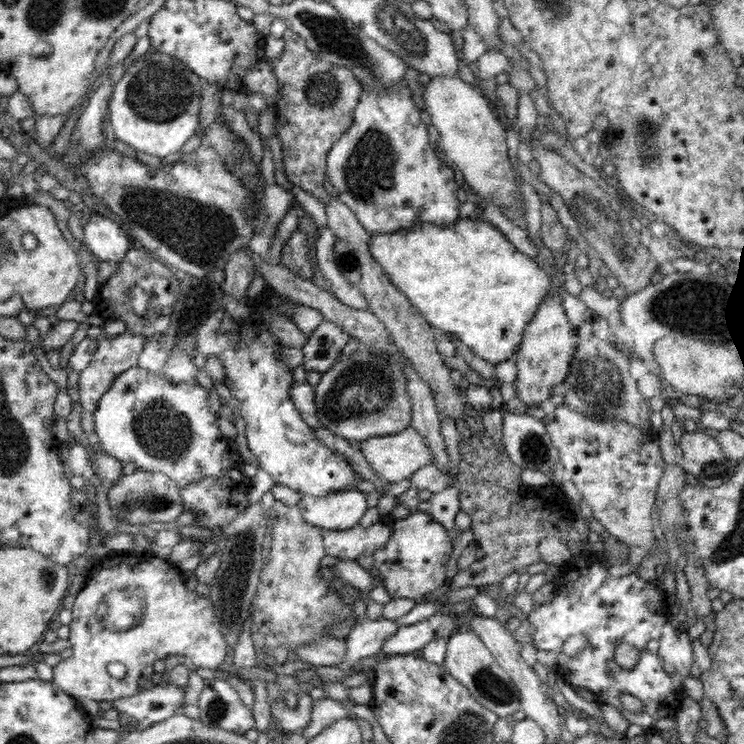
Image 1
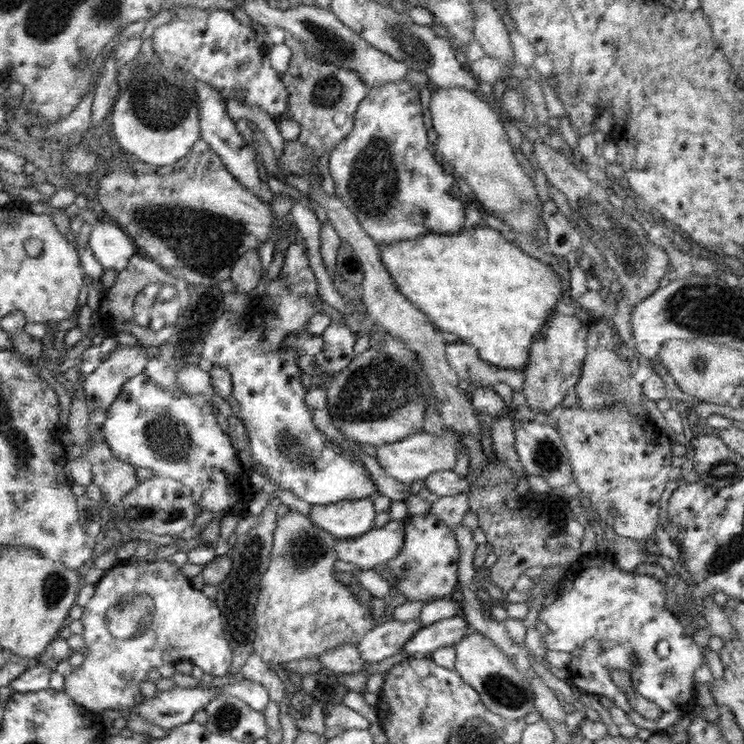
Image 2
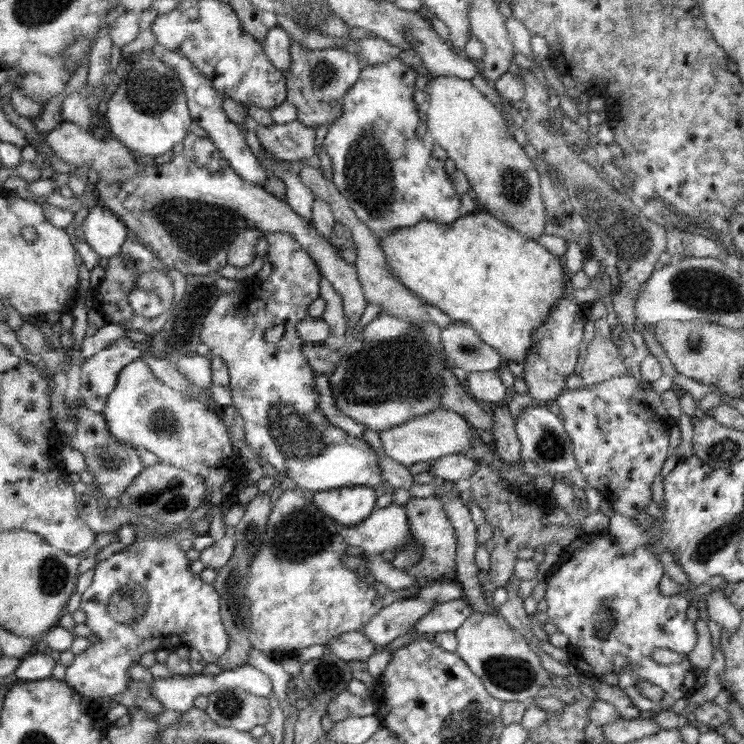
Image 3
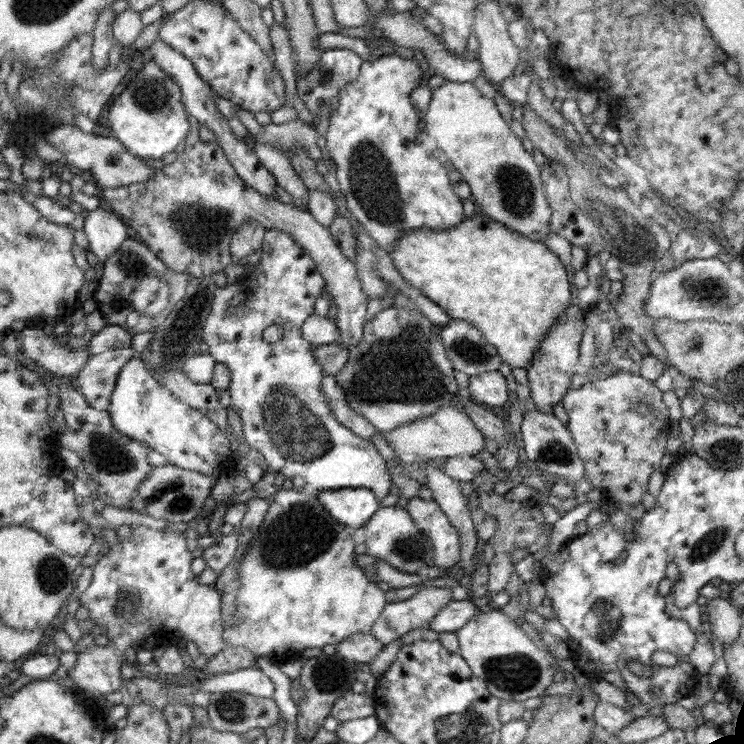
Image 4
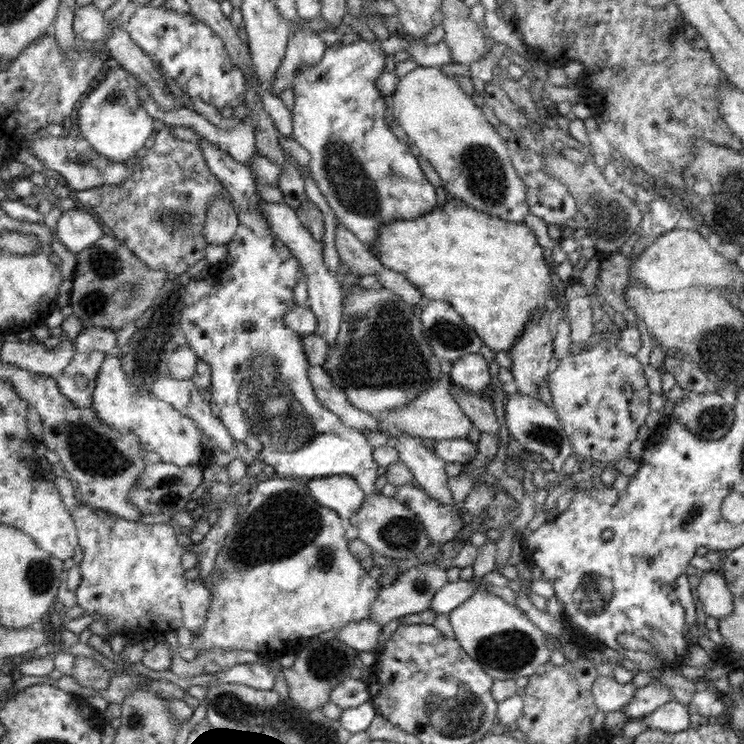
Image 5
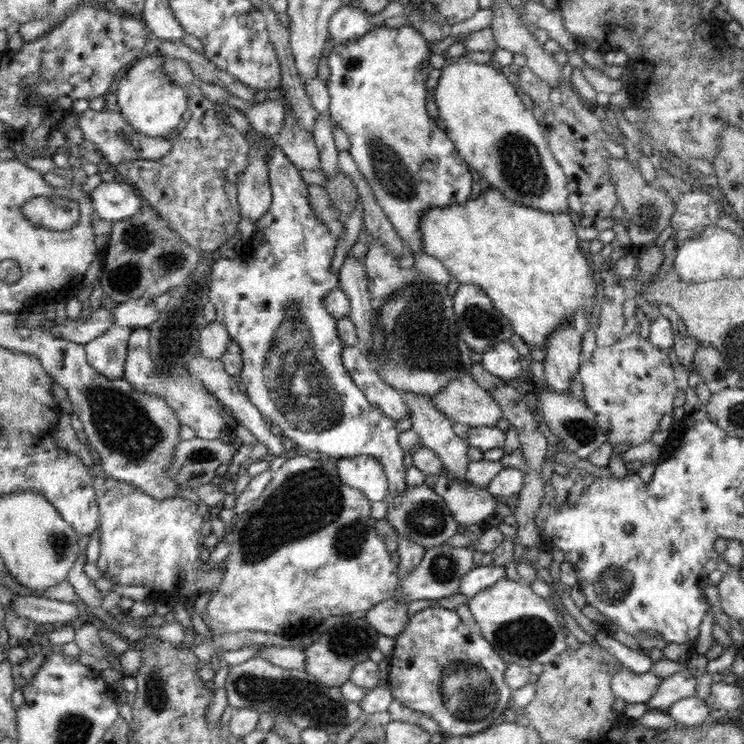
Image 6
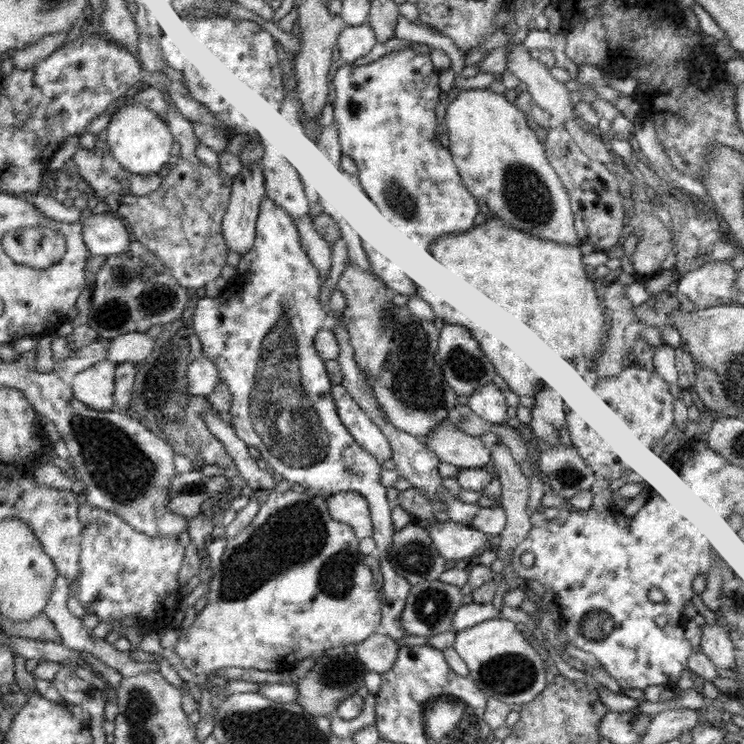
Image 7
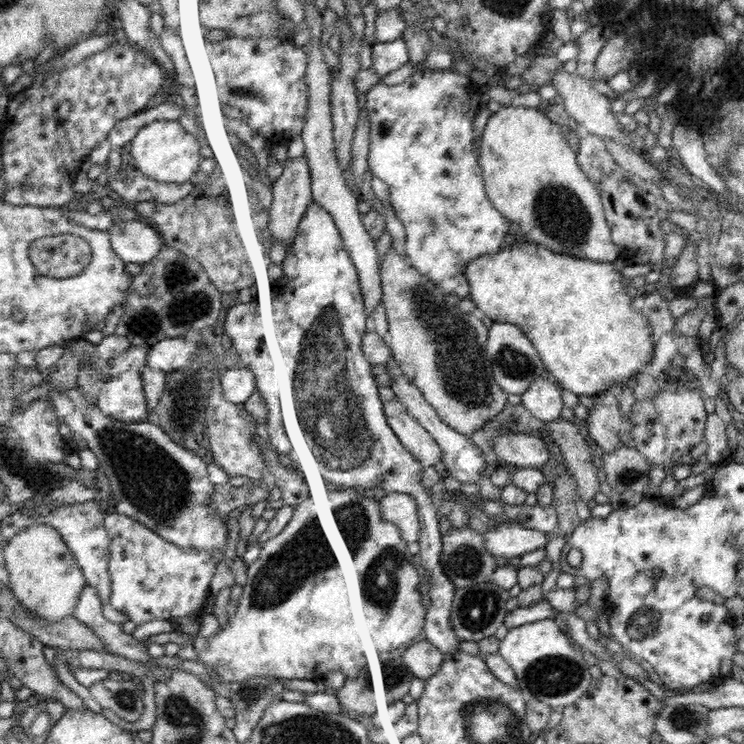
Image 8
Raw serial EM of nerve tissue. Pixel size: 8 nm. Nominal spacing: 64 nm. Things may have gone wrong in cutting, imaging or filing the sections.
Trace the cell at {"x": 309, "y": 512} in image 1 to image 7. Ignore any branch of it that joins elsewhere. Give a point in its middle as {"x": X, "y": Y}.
{"x": 351, "y": 508}

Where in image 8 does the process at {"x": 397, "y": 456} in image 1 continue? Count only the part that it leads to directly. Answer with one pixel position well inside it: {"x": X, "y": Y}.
{"x": 519, "y": 450}

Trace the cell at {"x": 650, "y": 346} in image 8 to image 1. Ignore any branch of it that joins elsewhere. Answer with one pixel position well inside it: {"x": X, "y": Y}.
{"x": 466, "y": 280}

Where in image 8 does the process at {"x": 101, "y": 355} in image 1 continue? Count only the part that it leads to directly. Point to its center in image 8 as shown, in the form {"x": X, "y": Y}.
{"x": 124, "y": 398}

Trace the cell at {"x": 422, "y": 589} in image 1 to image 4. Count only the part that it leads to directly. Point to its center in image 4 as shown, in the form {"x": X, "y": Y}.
{"x": 426, "y": 514}

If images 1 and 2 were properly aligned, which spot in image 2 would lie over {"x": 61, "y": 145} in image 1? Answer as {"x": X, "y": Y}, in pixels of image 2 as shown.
{"x": 64, "y": 154}

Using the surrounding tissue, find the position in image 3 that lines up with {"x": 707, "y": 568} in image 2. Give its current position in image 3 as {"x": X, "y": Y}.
{"x": 705, "y": 548}

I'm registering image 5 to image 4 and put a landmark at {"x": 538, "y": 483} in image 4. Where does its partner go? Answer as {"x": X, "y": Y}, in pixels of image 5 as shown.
{"x": 522, "y": 461}

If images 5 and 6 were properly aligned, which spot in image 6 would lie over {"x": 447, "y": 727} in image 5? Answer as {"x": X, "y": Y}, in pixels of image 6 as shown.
{"x": 462, "y": 713}

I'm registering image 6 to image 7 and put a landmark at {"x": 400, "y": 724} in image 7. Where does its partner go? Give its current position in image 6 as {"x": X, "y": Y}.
{"x": 416, "y": 689}

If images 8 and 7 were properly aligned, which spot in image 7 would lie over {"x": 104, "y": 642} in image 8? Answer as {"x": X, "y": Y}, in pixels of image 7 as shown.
{"x": 69, "y": 636}

